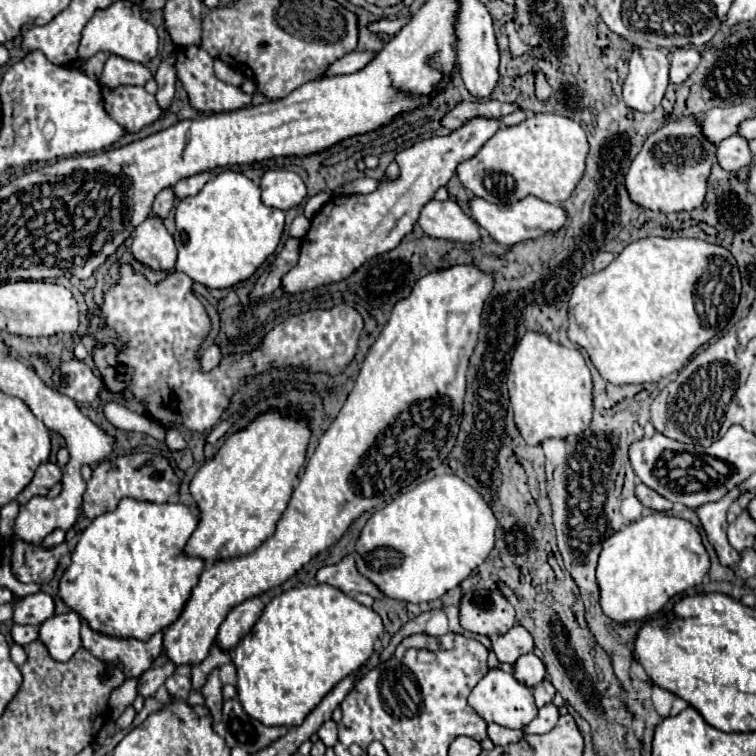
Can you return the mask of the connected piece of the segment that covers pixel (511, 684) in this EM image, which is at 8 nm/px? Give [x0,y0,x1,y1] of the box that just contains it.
[468,669,538,729]

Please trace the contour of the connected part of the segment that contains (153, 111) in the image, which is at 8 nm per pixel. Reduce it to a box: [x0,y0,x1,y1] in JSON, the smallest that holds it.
[102,87,164,133]

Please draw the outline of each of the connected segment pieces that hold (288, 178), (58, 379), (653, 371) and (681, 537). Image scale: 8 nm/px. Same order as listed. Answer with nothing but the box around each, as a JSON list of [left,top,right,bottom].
[[262,169,306,209],[54,359,104,403],[568,237,740,385],[596,513,710,623]]

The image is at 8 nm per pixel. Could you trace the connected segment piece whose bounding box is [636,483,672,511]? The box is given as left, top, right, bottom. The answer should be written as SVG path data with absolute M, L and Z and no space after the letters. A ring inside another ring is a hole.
M638 483L638 485L636 485L636 497L638 497L646 507L650 507L650 509L654 509L654 511L668 511L668 509L672 509L672 503L670 503L668 499L664 499L660 493L652 491L652 489L646 487L644 483Z

